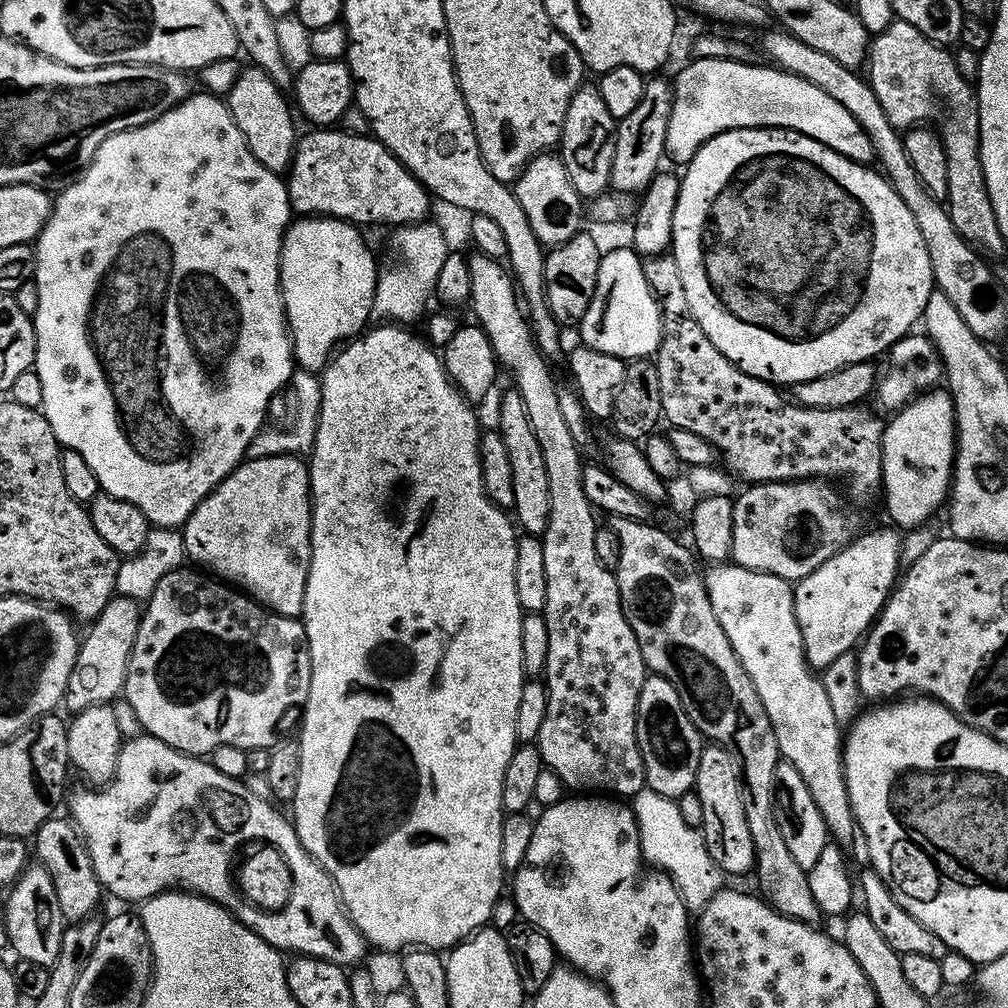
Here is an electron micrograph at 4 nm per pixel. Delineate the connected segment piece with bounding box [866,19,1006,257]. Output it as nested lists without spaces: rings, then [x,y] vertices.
[[[893,19],[892,23],[884,30],[871,37],[866,57],[867,68],[867,82],[872,87],[878,102],[882,104],[886,118],[895,128],[907,130],[929,124],[940,135],[940,140],[944,143],[946,150],[946,166],[948,167],[946,207],[948,216],[954,222],[958,234],[962,234],[964,240],[989,257],[1002,255],[1006,248],[1006,241],[1002,238],[1002,230],[998,230],[998,218],[994,214],[994,206],[990,202],[990,194],[986,190],[986,178],[982,174],[980,103],[976,97],[973,81],[962,78],[962,74],[958,74],[958,66],[953,53],[947,47],[934,43],[918,30],[914,30],[914,26]]]

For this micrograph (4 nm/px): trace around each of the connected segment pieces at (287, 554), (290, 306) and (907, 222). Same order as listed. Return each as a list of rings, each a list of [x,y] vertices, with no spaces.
[[[296,454],[267,456],[266,458],[258,458],[257,460],[251,458],[245,459],[194,509],[188,521],[182,525],[182,535],[187,559],[193,565],[203,566],[209,573],[219,577],[221,581],[227,582],[229,585],[235,586],[239,591],[251,596],[256,603],[263,604],[269,612],[276,612],[280,616],[299,617],[304,611],[308,563],[312,557],[312,491],[308,485],[307,463]]]
[[[333,216],[296,218],[289,223],[288,228],[284,231],[284,241],[282,242],[282,250],[280,251],[280,297],[284,303],[284,319],[288,321],[288,334],[292,338],[292,354],[295,363],[303,371],[313,374],[319,373],[331,361],[334,349],[337,346],[343,345],[349,338],[363,333],[366,325],[369,323],[369,321],[367,322],[368,316],[371,317],[373,315],[372,295],[376,292],[378,267],[376,268],[376,260],[372,257],[372,252],[368,249],[367,242],[360,237],[360,232],[361,229],[357,225],[349,224],[347,220],[336,220]]]
[[[787,128],[731,129],[729,132],[718,133],[717,136],[710,137],[708,141],[701,145],[680,176],[678,206],[674,206],[674,230],[672,231],[670,256],[676,259],[676,272],[680,275],[678,288],[682,293],[682,298],[688,303],[688,309],[691,310],[692,317],[696,319],[698,326],[702,326],[702,330],[706,330],[706,338],[710,338],[710,342],[714,342],[716,349],[730,362],[734,362],[734,366],[738,366],[743,372],[750,374],[754,378],[770,380],[777,386],[785,386],[784,384],[795,386],[806,382],[810,378],[818,378],[822,374],[830,374],[847,364],[863,364],[871,361],[873,358],[876,358],[872,356],[878,355],[879,352],[880,355],[887,353],[888,349],[897,340],[901,340],[903,336],[909,335],[915,329],[912,328],[915,324],[917,327],[918,321],[924,315],[926,302],[934,290],[930,254],[926,254],[926,242],[922,242],[922,230],[918,230],[918,222],[914,222],[914,214],[910,214],[910,210],[906,210],[906,202],[902,202],[902,198],[898,198],[898,194],[892,189],[892,185],[888,183],[887,179],[875,167],[869,166],[867,163],[852,161],[850,158],[828,149],[822,142],[812,137],[803,136],[798,132],[788,131]]]

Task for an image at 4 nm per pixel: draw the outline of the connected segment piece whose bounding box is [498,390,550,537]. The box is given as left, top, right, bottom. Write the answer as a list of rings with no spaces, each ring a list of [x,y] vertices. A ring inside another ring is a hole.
[[[509,390],[500,400],[498,431],[510,453],[510,470],[514,470],[514,506],[511,511],[514,513],[515,523],[521,529],[524,527],[523,531],[527,535],[543,537],[546,522],[550,518],[550,482],[546,482],[546,462],[542,458],[542,446],[538,446],[534,426],[530,426],[530,418],[526,418],[526,406],[515,390]]]

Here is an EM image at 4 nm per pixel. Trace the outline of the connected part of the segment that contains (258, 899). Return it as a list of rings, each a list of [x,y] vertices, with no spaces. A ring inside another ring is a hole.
[[[248,836],[236,842],[228,852],[227,877],[230,894],[234,900],[247,904],[248,908],[269,918],[276,918],[293,904],[292,894],[288,890],[288,866],[280,854],[280,846],[265,836]]]

